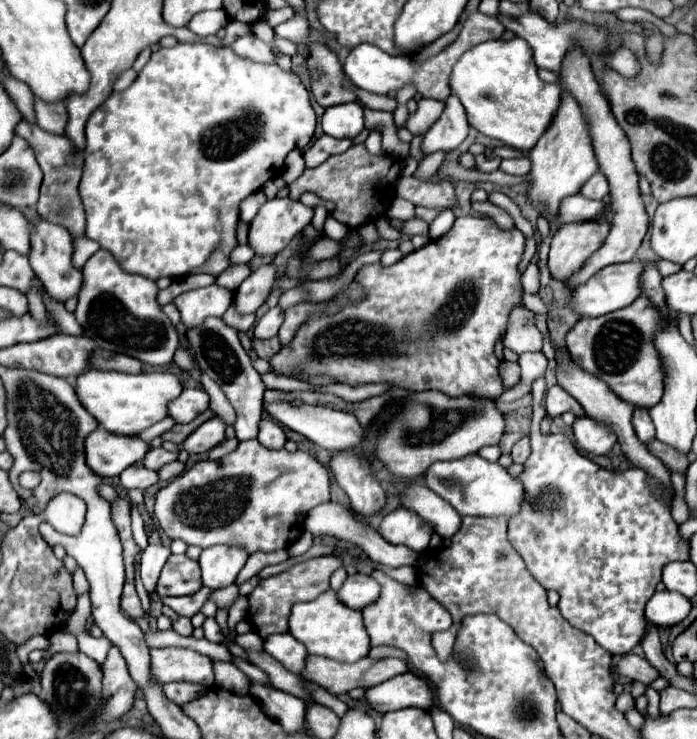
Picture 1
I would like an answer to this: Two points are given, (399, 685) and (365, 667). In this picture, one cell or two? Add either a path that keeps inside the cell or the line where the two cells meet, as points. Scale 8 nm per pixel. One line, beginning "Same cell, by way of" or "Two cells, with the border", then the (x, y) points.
Two cells, with the border (367, 689), (412, 670)

